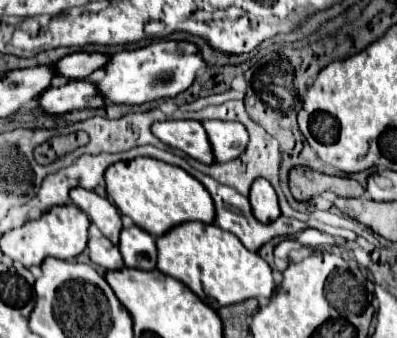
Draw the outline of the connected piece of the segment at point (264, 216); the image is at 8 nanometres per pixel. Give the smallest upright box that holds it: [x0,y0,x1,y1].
[250,178,280,224]

